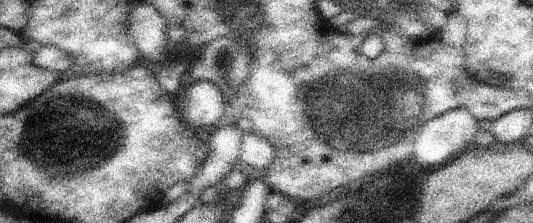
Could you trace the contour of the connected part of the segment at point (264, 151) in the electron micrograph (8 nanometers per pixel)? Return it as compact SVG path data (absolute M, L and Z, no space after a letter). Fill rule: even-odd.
M245 133L240 159L249 166L253 166L253 172L265 175L275 158L276 149L271 142L257 134Z

